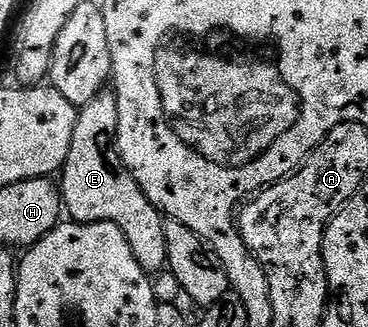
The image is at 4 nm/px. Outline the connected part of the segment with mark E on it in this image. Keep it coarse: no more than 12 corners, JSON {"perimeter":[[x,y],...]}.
{"perimeter":[[116,99],[78,110],[60,170],[71,222],[120,227],[142,270],[167,268],[166,221],[114,146]]}

